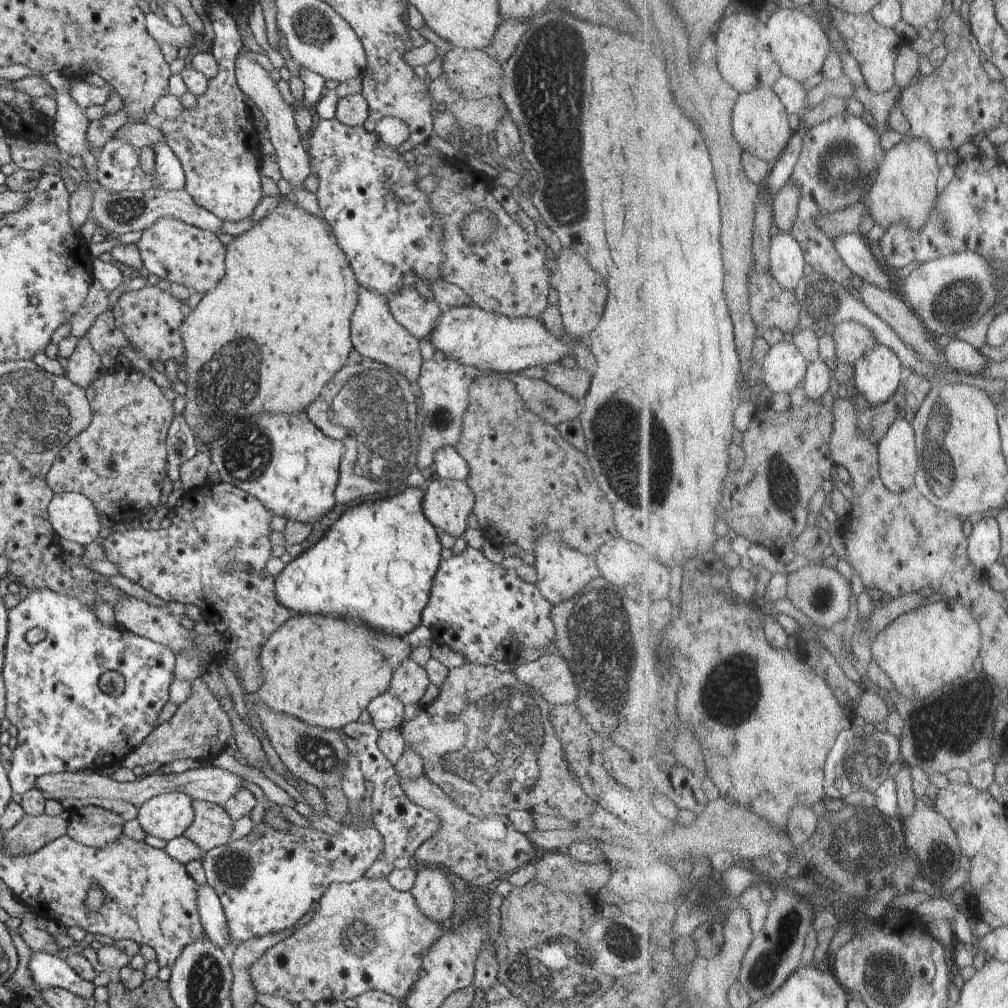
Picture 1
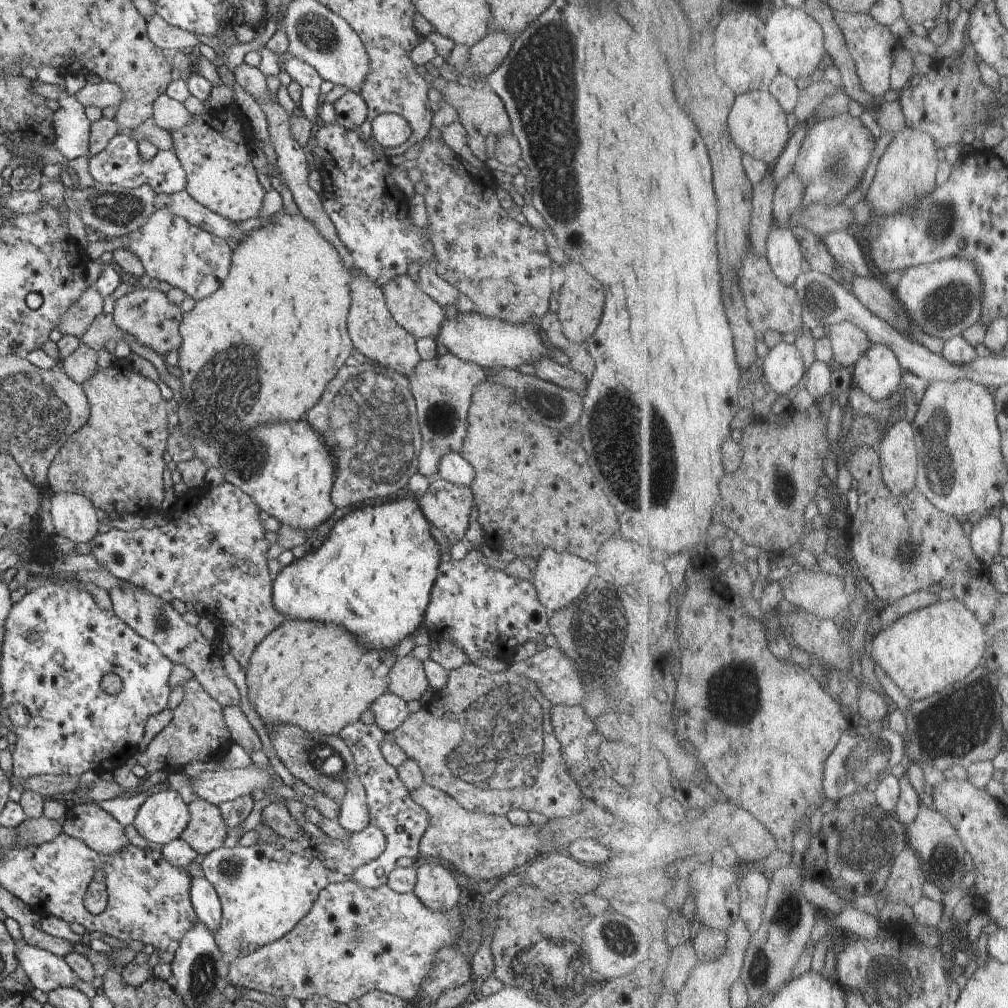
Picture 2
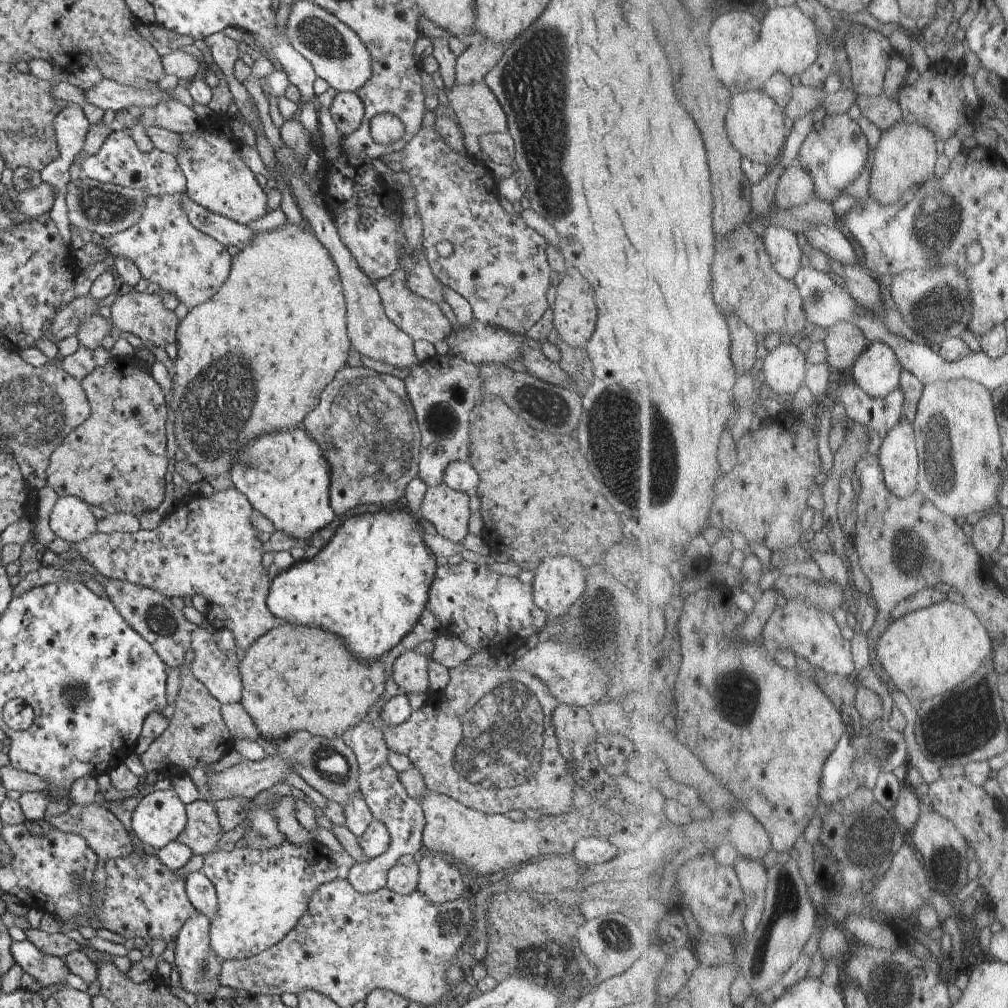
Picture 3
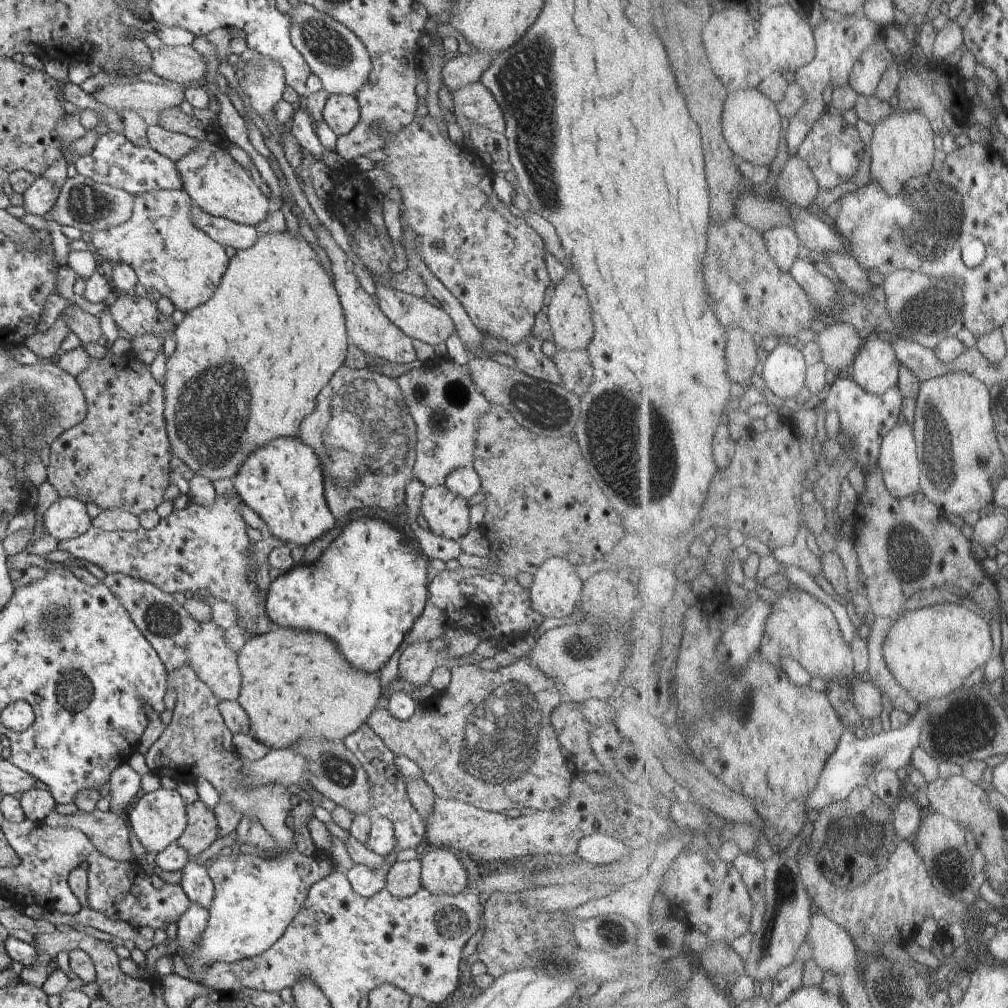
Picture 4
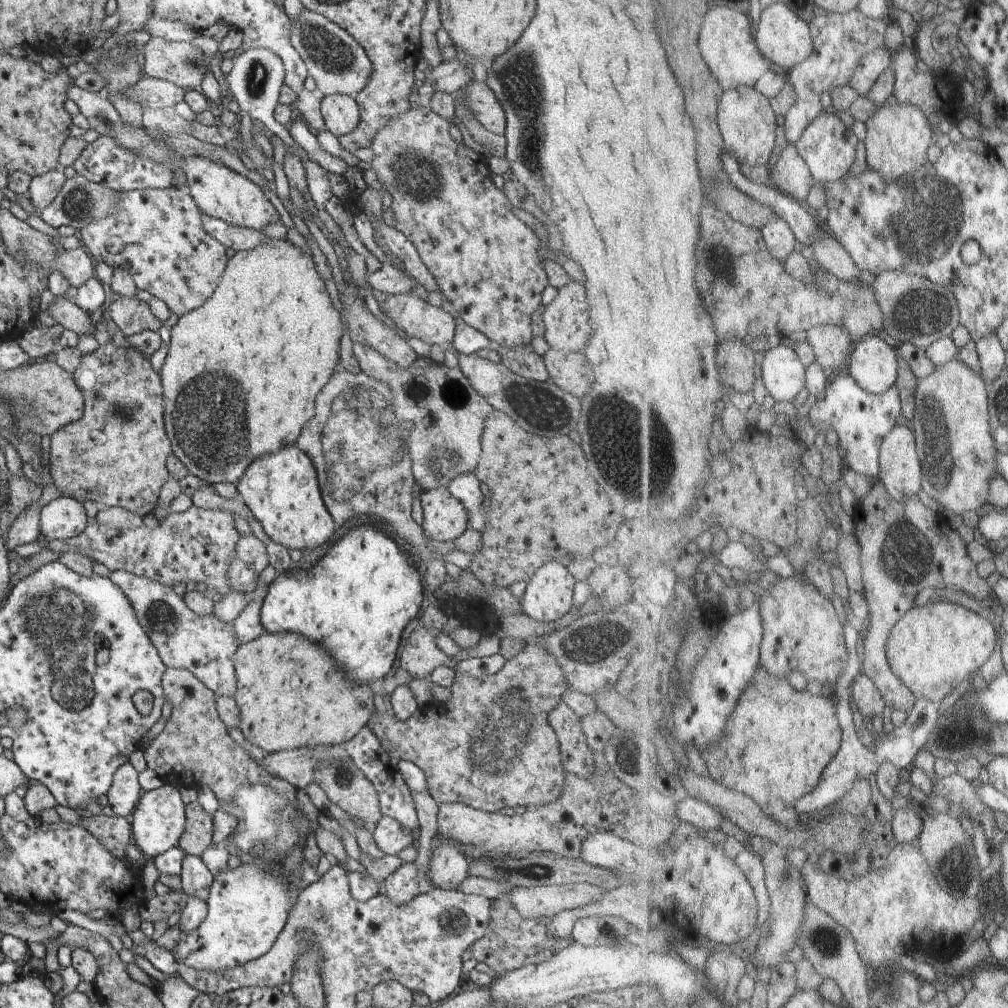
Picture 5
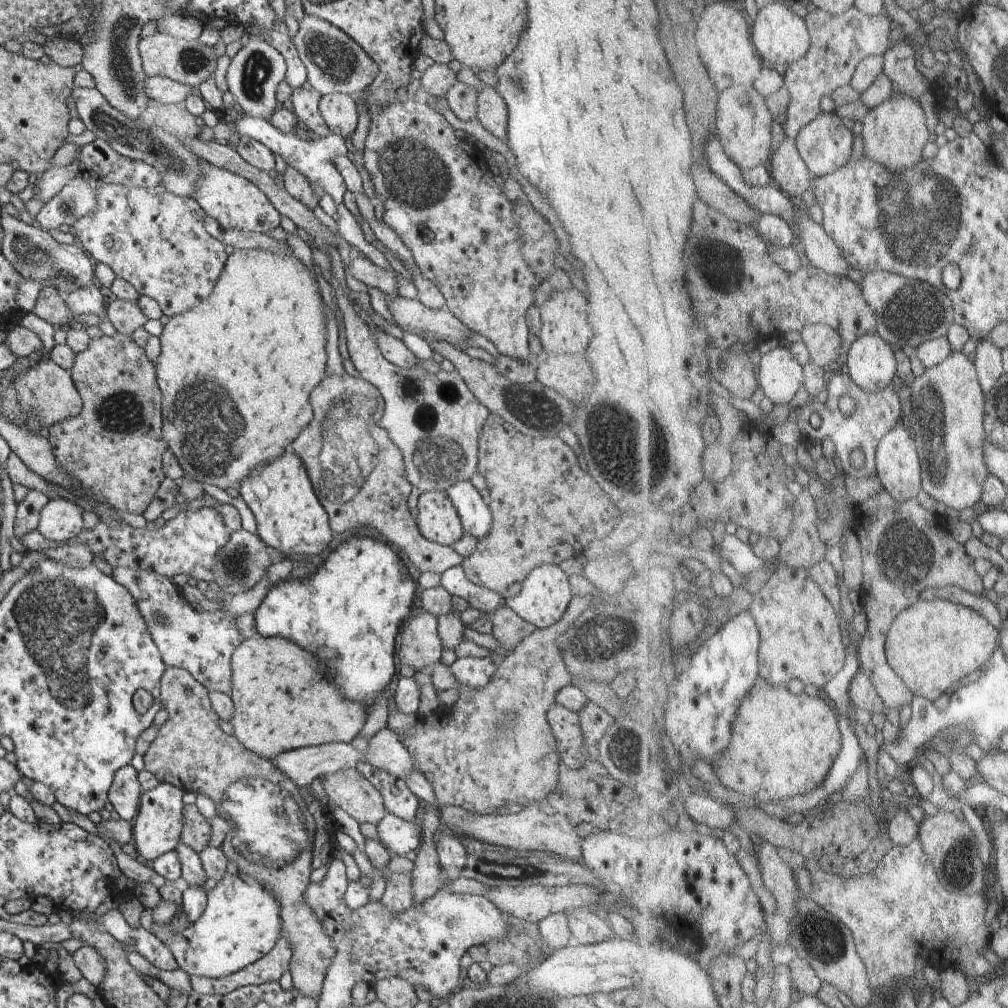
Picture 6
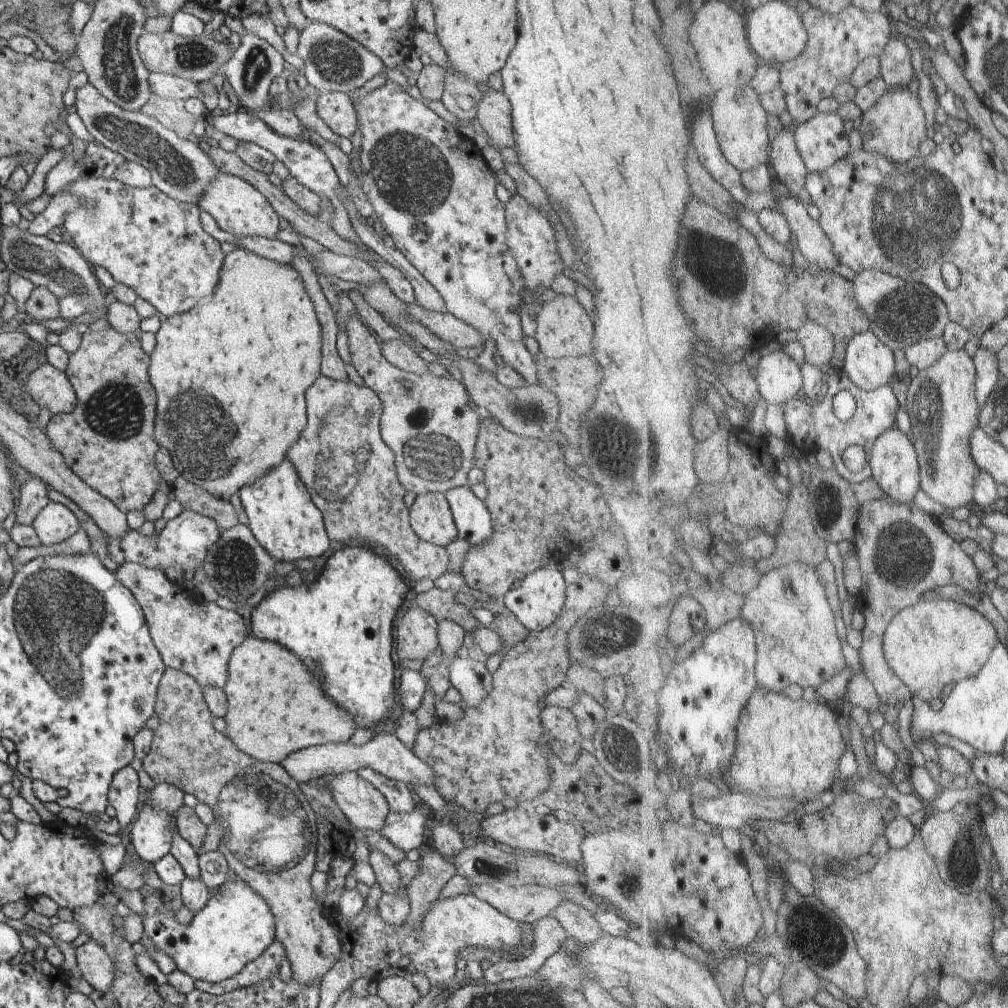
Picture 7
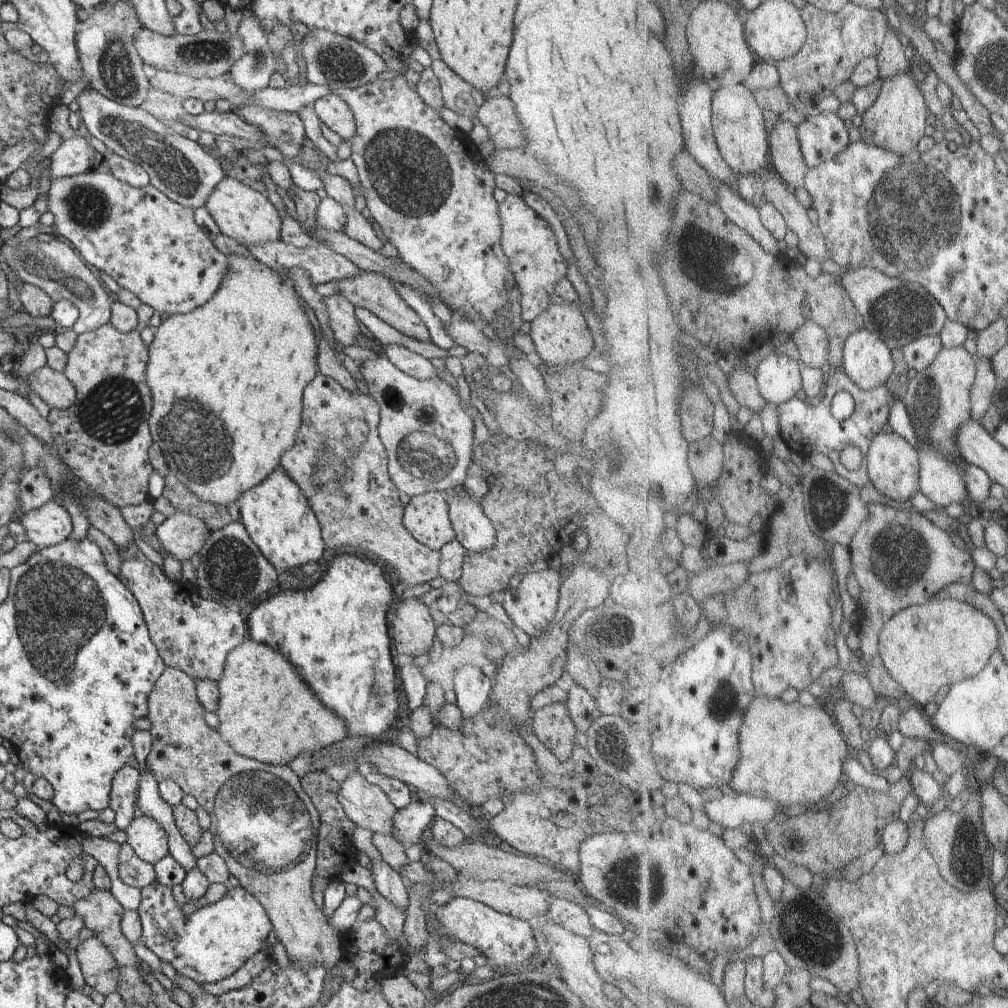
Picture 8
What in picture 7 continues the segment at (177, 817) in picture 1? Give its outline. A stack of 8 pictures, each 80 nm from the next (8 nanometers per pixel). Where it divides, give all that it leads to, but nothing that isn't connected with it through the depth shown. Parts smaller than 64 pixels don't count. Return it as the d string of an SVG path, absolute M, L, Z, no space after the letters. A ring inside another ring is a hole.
M158 783L149 792L145 793L145 801L136 817L136 822L130 832L126 832L130 846L134 849L137 857L145 864L152 866L165 854L170 853L173 834L178 832L176 828L175 814L183 805L185 795L172 783Z

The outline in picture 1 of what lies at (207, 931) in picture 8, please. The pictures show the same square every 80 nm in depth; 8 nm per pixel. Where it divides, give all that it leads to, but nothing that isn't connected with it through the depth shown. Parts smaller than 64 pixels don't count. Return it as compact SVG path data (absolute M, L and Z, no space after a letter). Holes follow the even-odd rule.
M343 823L338 834L330 835L321 829L300 828L285 831L273 830L271 826L255 840L243 837L225 845L210 849L200 861L210 885L218 895L228 923L231 940L228 951L233 951L240 943L254 937L271 935L293 927L306 913L310 912L314 903L332 883L352 882L358 880L379 858L383 851L383 838L376 828L351 827Z

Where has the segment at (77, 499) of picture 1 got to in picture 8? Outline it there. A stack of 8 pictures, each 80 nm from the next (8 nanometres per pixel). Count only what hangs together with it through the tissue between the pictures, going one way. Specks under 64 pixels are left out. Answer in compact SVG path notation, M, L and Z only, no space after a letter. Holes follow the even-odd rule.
M52 499L40 508L27 512L19 521L26 528L30 541L40 550L68 540L73 526L70 513Z

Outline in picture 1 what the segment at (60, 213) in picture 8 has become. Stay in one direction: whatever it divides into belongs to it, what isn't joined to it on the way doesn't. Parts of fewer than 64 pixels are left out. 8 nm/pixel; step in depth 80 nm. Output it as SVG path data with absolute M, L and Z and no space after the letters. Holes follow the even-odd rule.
M174 217L159 218L142 231L136 246L141 252L143 266L160 278L187 286L192 292L205 292L214 288L224 276L225 245L215 232L190 226Z

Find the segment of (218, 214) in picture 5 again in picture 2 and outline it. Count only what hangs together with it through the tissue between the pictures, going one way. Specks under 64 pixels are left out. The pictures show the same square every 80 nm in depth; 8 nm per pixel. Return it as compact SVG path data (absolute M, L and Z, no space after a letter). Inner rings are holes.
M235 102L221 108L207 105L205 112L192 115L191 120L185 125L172 129L169 133L173 142L172 150L180 159L182 168L185 168L187 174L186 190L195 201L198 201L198 204L231 220L233 223L259 216L265 190L260 185L258 171L254 167L254 150L257 141L251 135L252 128L247 116L236 106Z

